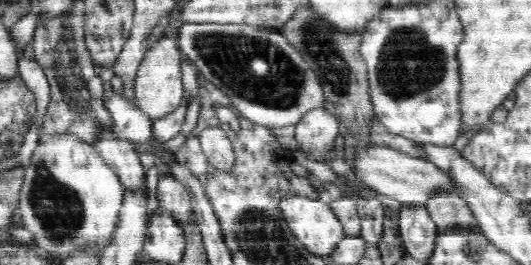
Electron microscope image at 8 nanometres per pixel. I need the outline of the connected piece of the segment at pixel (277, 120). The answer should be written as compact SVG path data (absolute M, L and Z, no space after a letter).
M184 23L175 39L184 58L231 99L246 121L283 128L301 122L312 110L324 110L320 78L301 52L276 31L246 23Z

